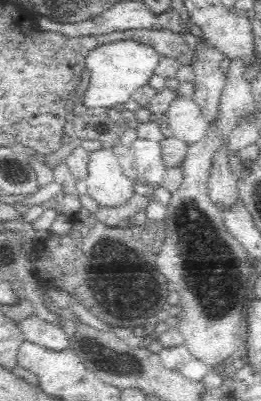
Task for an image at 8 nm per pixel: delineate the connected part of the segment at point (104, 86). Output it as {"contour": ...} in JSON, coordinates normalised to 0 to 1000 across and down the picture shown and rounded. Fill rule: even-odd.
{"contour":[[[506,100],[441,102],[349,122],[326,137],[326,165],[345,182],[345,207],[318,242],[322,274],[372,267],[467,269],[525,222],[563,212],[617,142],[579,117]]]}

